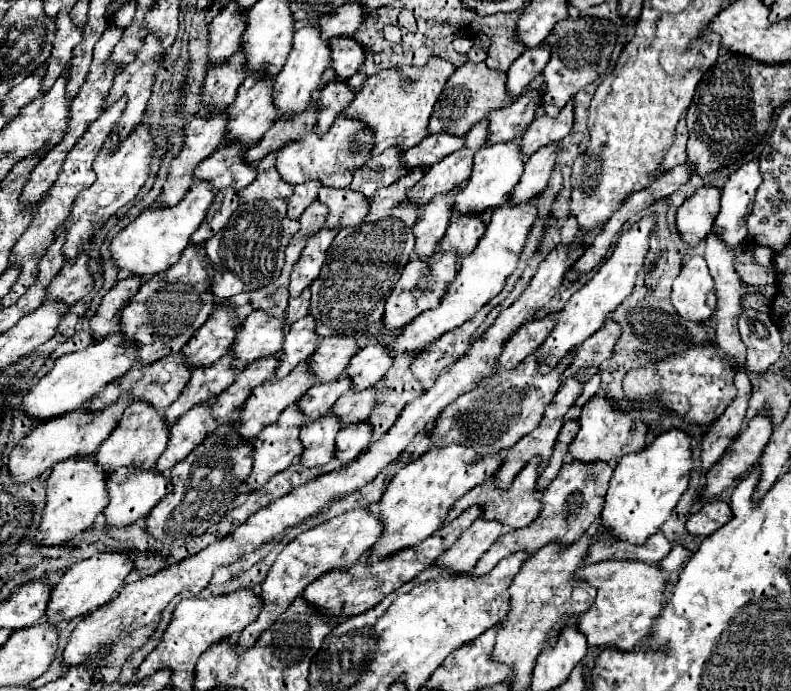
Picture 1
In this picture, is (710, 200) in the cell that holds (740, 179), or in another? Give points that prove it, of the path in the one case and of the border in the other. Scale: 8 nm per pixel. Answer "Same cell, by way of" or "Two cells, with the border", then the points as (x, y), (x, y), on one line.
Two cells, with the border (713, 230), (714, 221), (716, 220), (716, 217), (718, 216), (718, 213), (721, 209), (721, 190)

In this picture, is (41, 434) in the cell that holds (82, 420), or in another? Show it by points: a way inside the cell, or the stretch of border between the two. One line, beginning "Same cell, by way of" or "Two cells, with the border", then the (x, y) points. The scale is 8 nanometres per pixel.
Same cell, by way of (68, 425)

